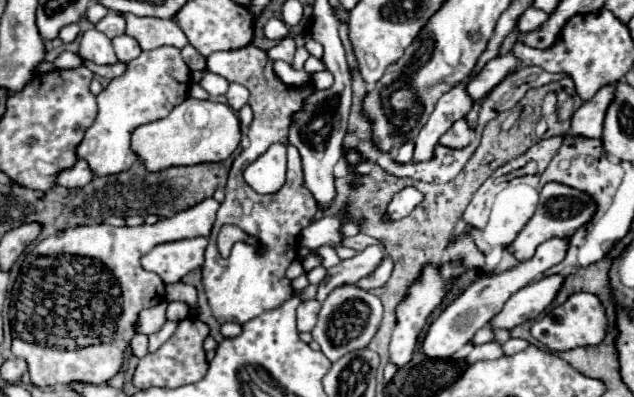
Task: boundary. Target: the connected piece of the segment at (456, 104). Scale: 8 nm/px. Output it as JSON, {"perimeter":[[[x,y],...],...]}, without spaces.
{"perimeter":[[[458,82],[454,90],[448,90],[438,100],[430,120],[424,124],[416,138],[416,150],[414,150],[414,162],[430,160],[434,146],[438,144],[438,138],[460,118],[466,118],[466,114],[472,110],[470,94],[466,94],[466,82]]]}

